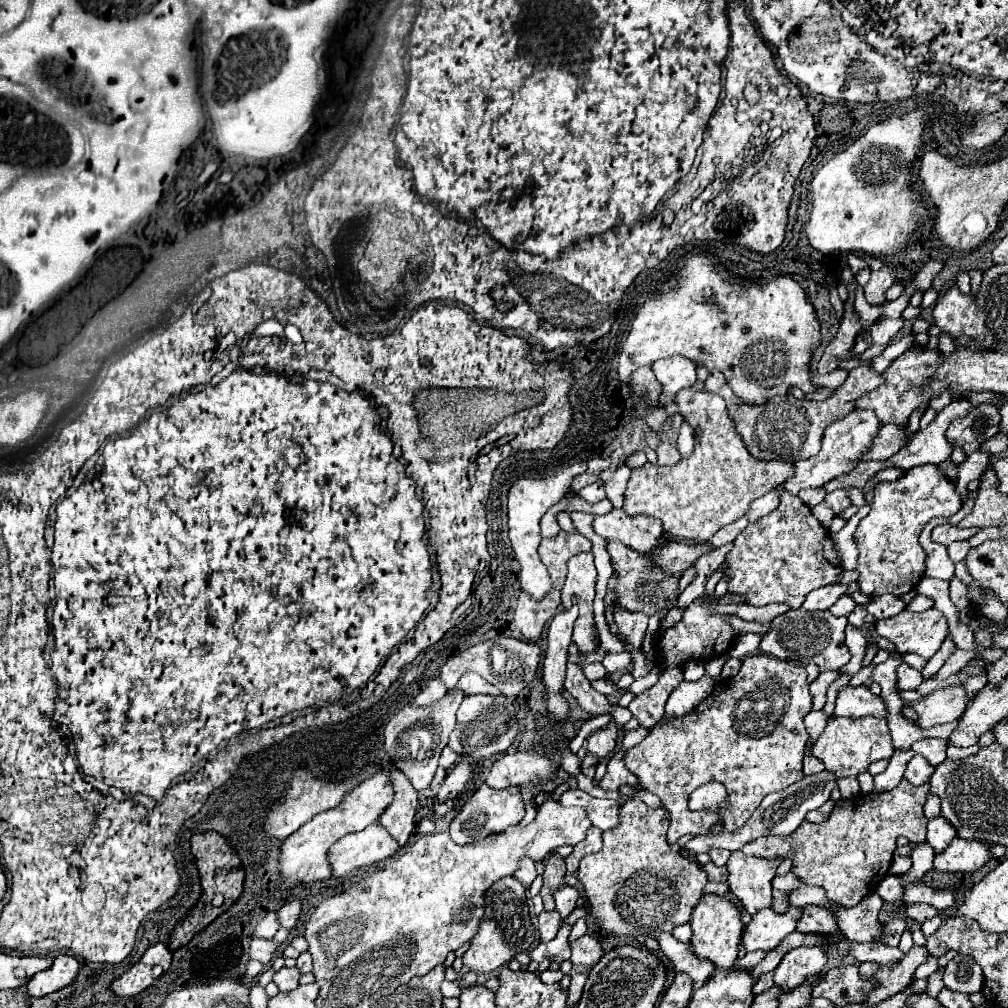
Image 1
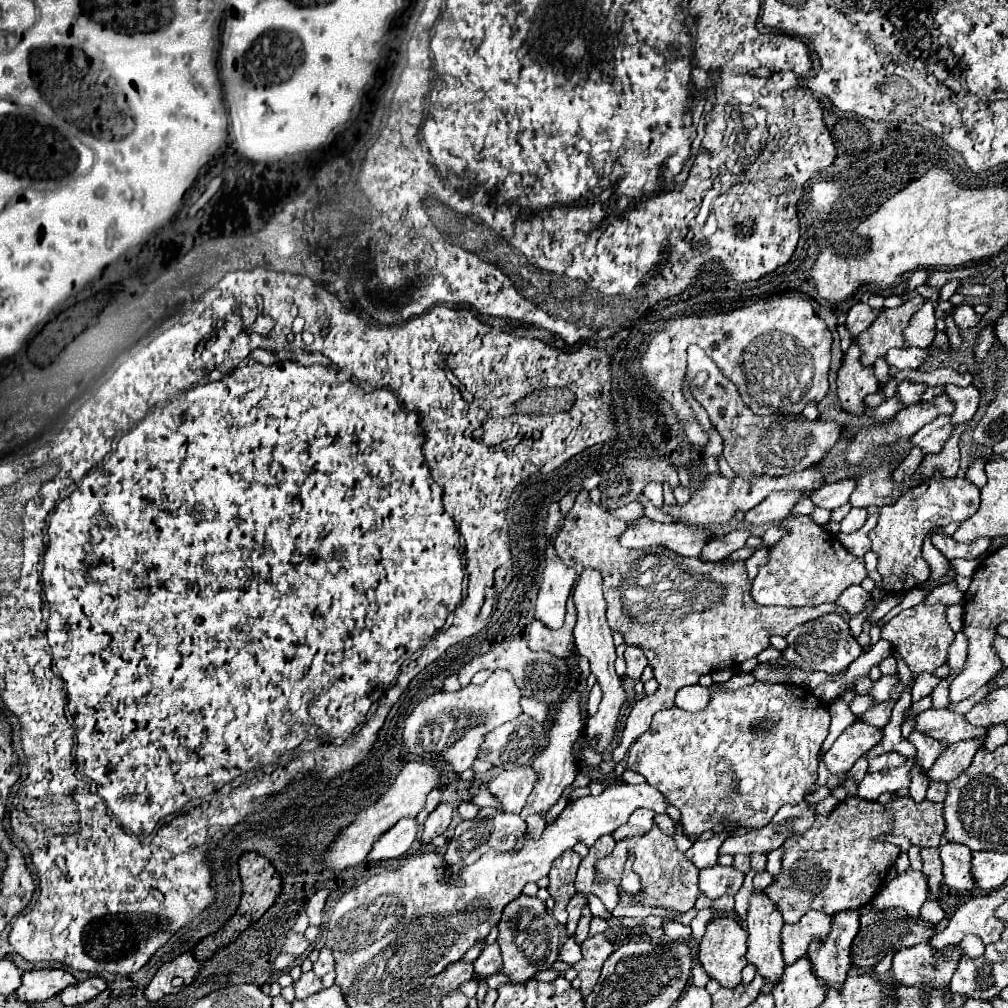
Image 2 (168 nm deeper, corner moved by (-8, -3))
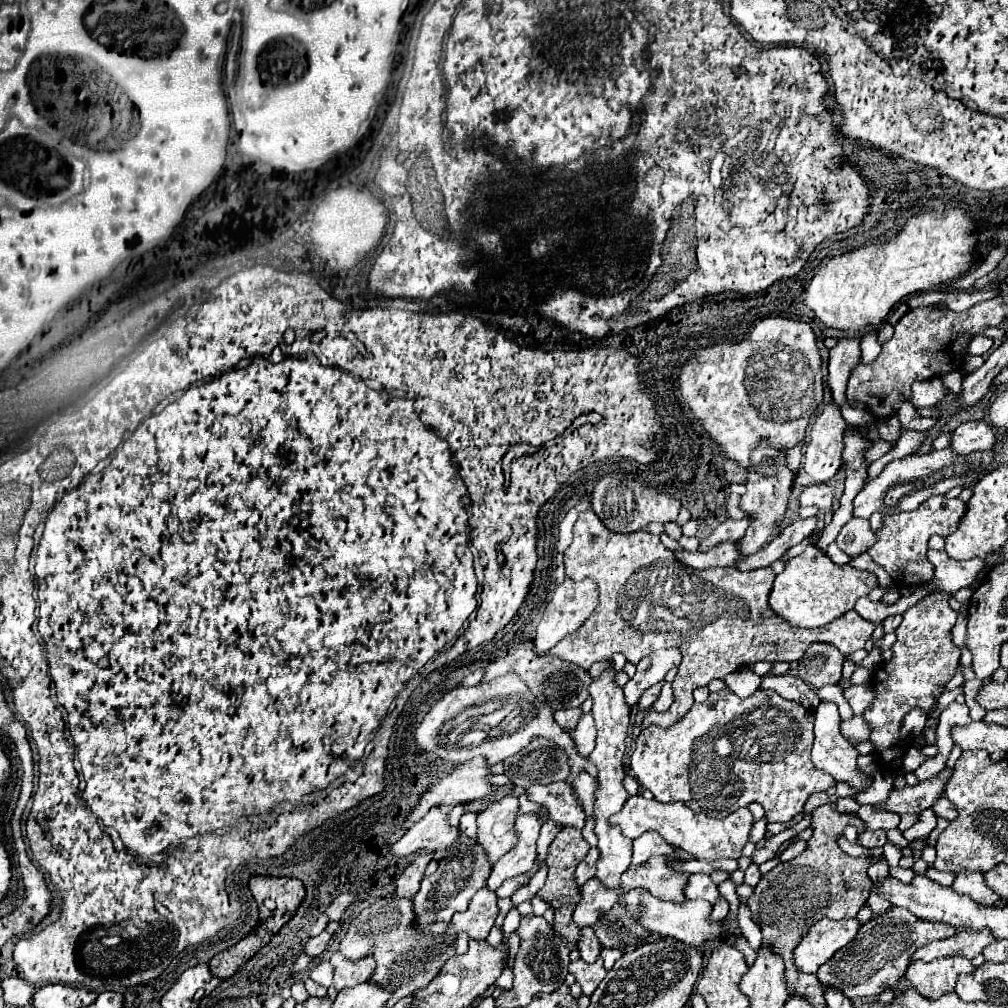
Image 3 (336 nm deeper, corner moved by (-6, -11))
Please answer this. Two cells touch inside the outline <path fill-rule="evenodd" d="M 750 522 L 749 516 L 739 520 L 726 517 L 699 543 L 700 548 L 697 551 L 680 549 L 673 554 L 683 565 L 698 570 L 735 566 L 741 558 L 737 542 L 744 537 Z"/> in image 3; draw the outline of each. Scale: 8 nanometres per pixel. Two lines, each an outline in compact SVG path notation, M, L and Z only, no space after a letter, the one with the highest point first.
M749 516L739 520L726 517L725 520L720 521L720 525L710 532L706 539L703 539L699 543L701 550L710 549L718 543L725 541L737 544L737 542L744 537L750 522L751 518L749 518Z
M728 541L720 542L707 550L701 550L701 548L697 551L680 549L680 551L674 551L673 554L683 562L683 565L698 570L735 566L737 560L741 558L737 544Z

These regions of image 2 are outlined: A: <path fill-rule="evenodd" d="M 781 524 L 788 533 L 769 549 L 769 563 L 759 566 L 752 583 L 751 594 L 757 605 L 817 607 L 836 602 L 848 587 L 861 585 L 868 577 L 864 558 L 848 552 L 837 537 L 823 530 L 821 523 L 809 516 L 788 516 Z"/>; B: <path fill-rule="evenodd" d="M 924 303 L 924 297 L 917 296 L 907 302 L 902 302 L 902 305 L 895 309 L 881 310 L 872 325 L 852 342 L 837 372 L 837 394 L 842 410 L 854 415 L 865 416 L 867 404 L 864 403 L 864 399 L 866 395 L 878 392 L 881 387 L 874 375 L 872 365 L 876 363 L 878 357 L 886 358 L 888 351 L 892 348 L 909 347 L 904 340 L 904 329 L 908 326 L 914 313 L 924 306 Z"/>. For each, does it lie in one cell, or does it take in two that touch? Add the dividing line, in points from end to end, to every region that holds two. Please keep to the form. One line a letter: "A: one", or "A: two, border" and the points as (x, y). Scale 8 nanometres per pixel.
A: one
B: two, border (854, 341), (860, 351), (858, 360), (864, 366), (872, 367)

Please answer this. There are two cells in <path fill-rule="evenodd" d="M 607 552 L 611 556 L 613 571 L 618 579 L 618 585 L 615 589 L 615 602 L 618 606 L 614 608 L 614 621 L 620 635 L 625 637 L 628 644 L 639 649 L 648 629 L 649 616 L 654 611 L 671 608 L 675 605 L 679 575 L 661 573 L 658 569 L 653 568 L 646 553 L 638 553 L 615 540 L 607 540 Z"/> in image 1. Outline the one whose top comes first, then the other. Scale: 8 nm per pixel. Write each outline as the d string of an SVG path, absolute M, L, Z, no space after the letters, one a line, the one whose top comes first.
M607 540L607 552L611 556L614 574L618 585L615 592L615 602L630 611L639 611L651 616L659 609L671 608L677 600L677 584L679 575L666 575L653 568L646 553L641 554L629 546L615 540Z
M621 605L614 608L613 613L620 635L625 637L628 644L641 648L644 634L648 629L649 616L643 612L627 610Z

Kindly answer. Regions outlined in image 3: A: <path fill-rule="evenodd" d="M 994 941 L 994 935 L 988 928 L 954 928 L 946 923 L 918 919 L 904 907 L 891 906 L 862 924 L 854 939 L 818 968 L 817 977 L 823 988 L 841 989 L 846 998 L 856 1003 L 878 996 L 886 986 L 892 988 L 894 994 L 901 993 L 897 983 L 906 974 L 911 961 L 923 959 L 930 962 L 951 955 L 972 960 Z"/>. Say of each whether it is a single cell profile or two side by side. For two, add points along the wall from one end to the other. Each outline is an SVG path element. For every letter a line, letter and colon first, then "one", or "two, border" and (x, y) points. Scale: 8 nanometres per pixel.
A: two, border (957, 928), (953, 934), (945, 938), (934, 939), (920, 946), (913, 953), (911, 960)

